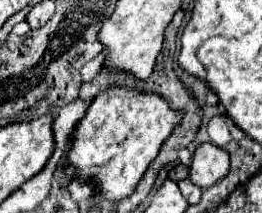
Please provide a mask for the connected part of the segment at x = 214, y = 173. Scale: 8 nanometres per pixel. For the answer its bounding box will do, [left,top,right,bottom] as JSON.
[190,143,230,189]

